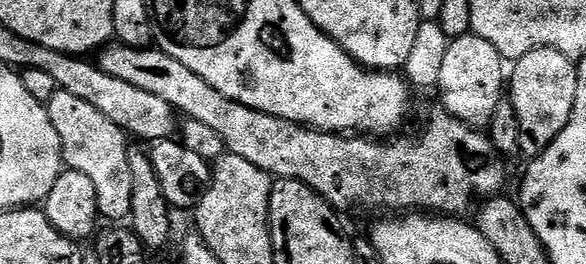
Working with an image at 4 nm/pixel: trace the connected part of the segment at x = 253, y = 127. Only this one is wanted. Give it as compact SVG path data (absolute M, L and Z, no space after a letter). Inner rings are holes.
M112 42L94 53L93 62L112 78L121 78L121 82L149 90L149 94L169 102L186 119L205 122L205 126L217 130L230 155L253 162L253 166L265 170L272 178L308 184L340 214L354 208L388 208L391 214L408 210L463 214L459 212L470 206L475 192L479 198L490 198L500 195L507 184L504 157L499 155L490 135L478 132L475 129L478 127L456 116L438 114L420 136L396 135L384 139L387 141L382 144L379 138L320 132L306 124L294 124L241 106L241 102L233 102L213 90L205 78L193 74L189 66L177 62L177 58L165 54L158 46L134 48Z

